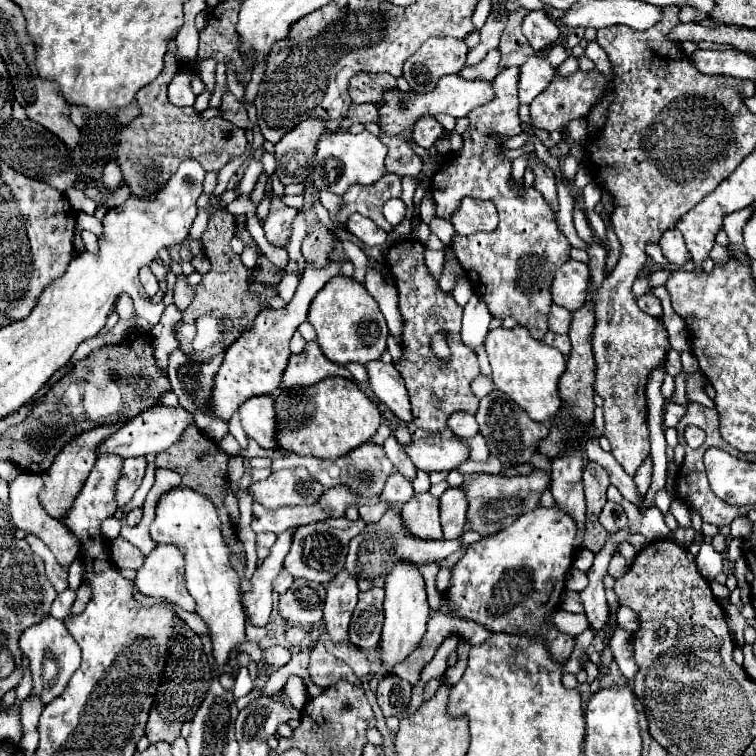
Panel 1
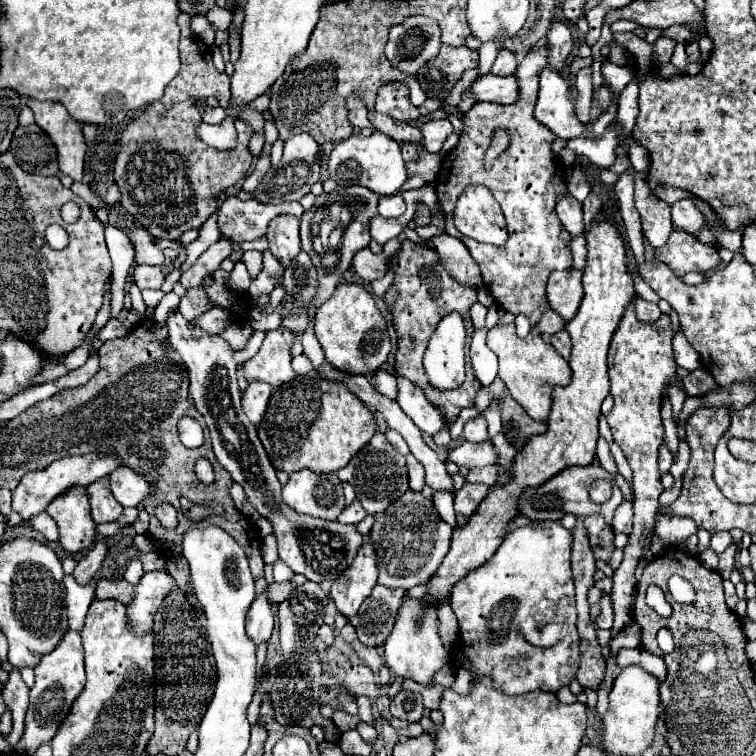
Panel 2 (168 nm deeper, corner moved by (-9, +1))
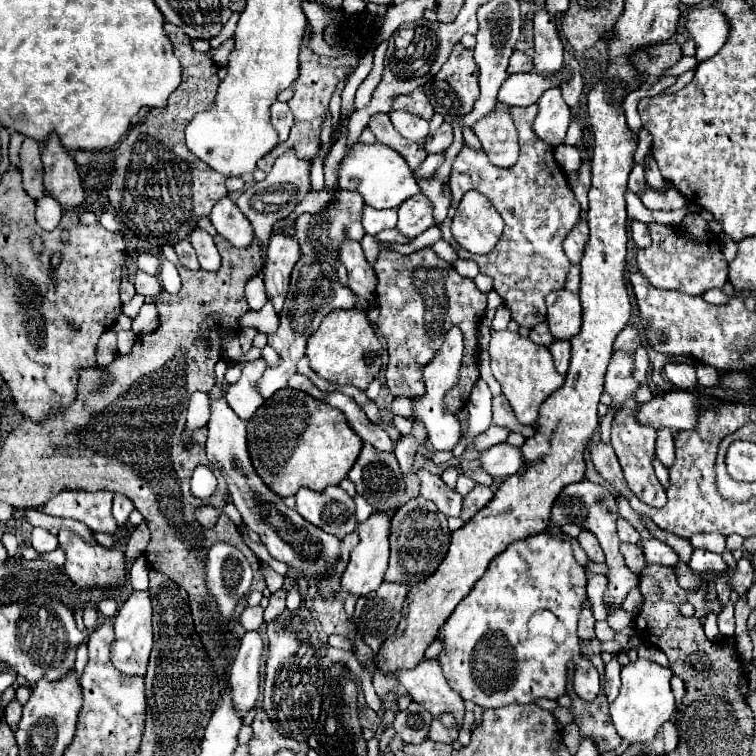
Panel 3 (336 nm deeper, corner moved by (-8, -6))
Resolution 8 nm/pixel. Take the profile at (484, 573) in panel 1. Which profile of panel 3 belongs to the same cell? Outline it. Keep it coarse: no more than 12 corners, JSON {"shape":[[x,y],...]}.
{"shape":[[568,541],[512,543],[438,637],[486,709],[558,699],[580,657],[586,571]]}

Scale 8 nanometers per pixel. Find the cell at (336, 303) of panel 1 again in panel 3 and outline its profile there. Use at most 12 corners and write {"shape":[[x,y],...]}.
{"shape":[[330,311],[308,339],[310,367],[366,389],[382,367],[366,313]]}

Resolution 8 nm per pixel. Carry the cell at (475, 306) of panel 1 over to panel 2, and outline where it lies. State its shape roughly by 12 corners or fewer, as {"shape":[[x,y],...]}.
{"shape":[[475,330],[469,348],[475,378],[489,386],[497,356],[487,348],[487,330]]}

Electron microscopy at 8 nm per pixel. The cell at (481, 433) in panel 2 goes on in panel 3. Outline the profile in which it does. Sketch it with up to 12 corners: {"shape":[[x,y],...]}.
{"shape":[[490,425],[476,437],[474,449],[484,451],[504,443],[506,427]]}

